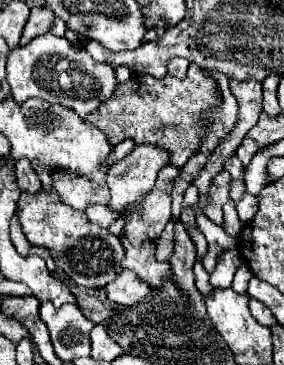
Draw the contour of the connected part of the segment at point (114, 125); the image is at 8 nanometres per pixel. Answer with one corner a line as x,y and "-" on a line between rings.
190,64
184,80
170,74
164,78
150,78
148,74
132,74
124,84
116,86
112,98
100,102
100,106
84,120
100,128
110,144
118,144
132,138
136,144
154,144
170,154
168,164
184,166
188,158
198,150
204,132
204,122
198,118
202,110
218,108
222,100
216,96
218,82
204,76
200,66

